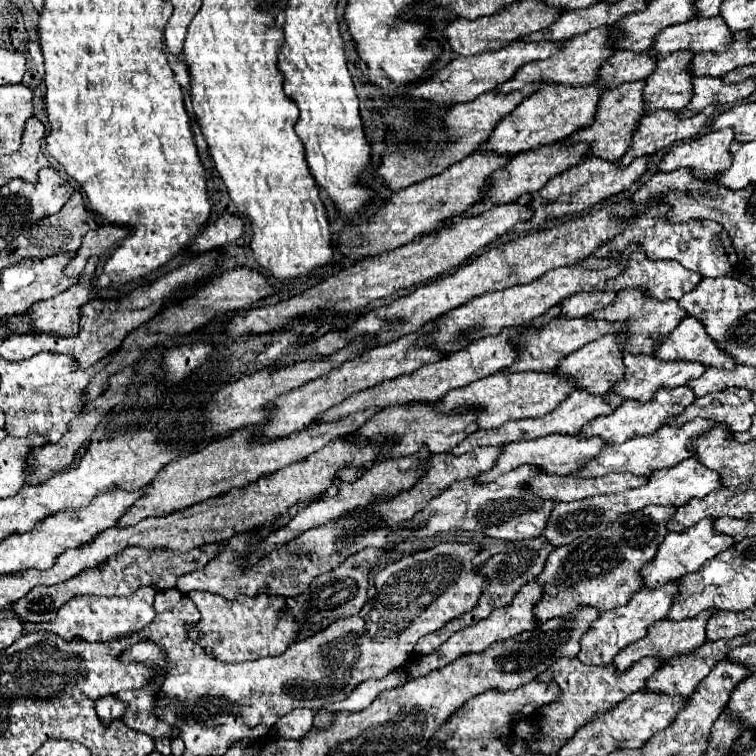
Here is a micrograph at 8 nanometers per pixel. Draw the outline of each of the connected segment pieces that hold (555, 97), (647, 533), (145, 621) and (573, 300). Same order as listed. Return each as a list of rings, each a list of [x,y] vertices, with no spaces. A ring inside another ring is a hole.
[[[551,83],[543,85],[537,93],[527,97],[511,115],[501,119],[487,139],[487,143],[481,145],[485,151],[495,151],[499,155],[517,155],[521,151],[535,149],[539,145],[547,145],[559,139],[567,139],[579,129],[585,129],[593,123],[597,113],[597,103],[603,95],[603,87],[597,83],[585,85],[585,87],[573,87],[573,85],[561,85]]]
[[[649,505],[635,513],[623,513],[609,523],[603,535],[579,537],[569,545],[557,547],[547,557],[543,573],[537,577],[545,587],[545,593],[537,603],[539,623],[551,617],[565,617],[579,605],[595,605],[601,611],[625,605],[635,591],[643,589],[641,569],[655,557],[675,511],[677,507],[673,505]]]
[[[139,589],[131,597],[75,597],[67,605],[63,605],[63,609],[59,609],[55,621],[51,621],[47,625],[25,623],[25,633],[45,629],[45,631],[57,633],[63,639],[75,639],[75,637],[85,639],[85,641],[121,639],[121,637],[127,637],[135,631],[145,629],[153,621],[153,617],[155,617],[155,609],[153,609],[155,593],[157,593],[155,589]]]
[[[599,289],[573,293],[571,297],[561,301],[563,317],[581,317],[597,309],[605,309],[607,305],[611,305],[611,301],[615,301],[615,297],[617,297],[615,291],[599,291]]]

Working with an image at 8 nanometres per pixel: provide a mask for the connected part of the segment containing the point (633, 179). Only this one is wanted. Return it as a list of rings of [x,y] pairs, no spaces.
[[[651,155],[649,157],[639,157],[631,165],[623,165],[619,161],[615,161],[615,163],[613,161],[605,161],[601,157],[585,157],[579,165],[563,171],[557,177],[553,177],[543,189],[533,193],[535,215],[531,219],[531,225],[539,227],[547,217],[563,217],[563,215],[571,215],[575,211],[579,213],[579,211],[591,209],[599,201],[629,189],[631,185],[635,185],[645,175],[649,159],[651,159]]]

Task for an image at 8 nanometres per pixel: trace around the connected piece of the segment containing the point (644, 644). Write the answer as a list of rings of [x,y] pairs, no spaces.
[[[707,609],[703,613],[699,613],[697,617],[691,617],[691,619],[681,619],[681,621],[673,621],[673,619],[659,619],[655,621],[649,629],[647,629],[647,635],[631,645],[627,645],[625,649],[621,649],[621,653],[615,657],[613,665],[623,671],[627,667],[631,667],[631,663],[643,659],[643,657],[657,657],[661,661],[669,661],[671,655],[683,655],[683,653],[689,653],[689,651],[695,651],[697,647],[701,647],[705,641],[707,641],[707,635],[705,635],[705,625],[709,621],[709,617],[715,613],[715,609]]]

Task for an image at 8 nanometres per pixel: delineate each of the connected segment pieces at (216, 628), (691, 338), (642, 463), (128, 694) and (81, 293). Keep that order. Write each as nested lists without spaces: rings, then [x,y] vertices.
[[[191,591],[189,597],[201,613],[197,623],[187,625],[189,639],[223,663],[241,663],[265,655],[279,655],[295,641],[302,628],[301,623],[291,621],[291,616],[279,613],[283,609],[283,601],[277,601],[275,595],[259,593],[257,597],[237,597],[227,601],[209,591]]]
[[[685,317],[679,327],[663,339],[661,347],[653,353],[663,361],[685,359],[685,361],[699,361],[707,367],[723,367],[733,369],[737,367],[735,359],[723,353],[715,339],[705,333],[705,327],[695,317]]]
[[[695,419],[695,421],[689,421],[689,423],[681,425],[681,427],[665,425],[665,427],[657,429],[653,435],[649,435],[649,437],[635,437],[635,439],[629,439],[629,441],[625,441],[621,445],[607,445],[607,447],[603,447],[599,457],[589,461],[575,475],[577,477],[599,477],[599,475],[619,473],[619,471],[629,471],[633,475],[649,475],[649,473],[653,473],[657,469],[673,467],[673,465],[693,457],[693,451],[689,449],[687,443],[695,443],[713,425],[717,425],[717,423],[715,421],[707,421],[707,419]]]
[[[147,685],[147,689],[141,691],[121,691],[117,695],[117,699],[125,703],[125,715],[121,721],[131,729],[147,733],[151,737],[177,737],[177,729],[171,729],[171,725],[155,721],[155,717],[151,717],[151,701],[155,697],[155,689],[157,685]]]
[[[75,283],[67,291],[59,293],[57,297],[51,297],[47,301],[35,303],[27,315],[31,317],[33,331],[43,333],[55,333],[55,335],[71,335],[79,331],[79,309],[87,301],[95,297],[89,283]]]

